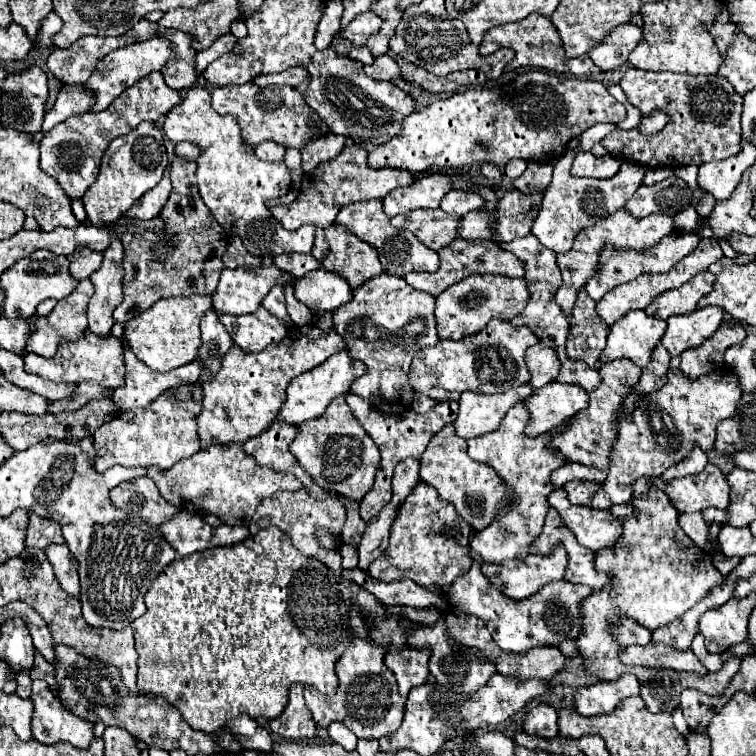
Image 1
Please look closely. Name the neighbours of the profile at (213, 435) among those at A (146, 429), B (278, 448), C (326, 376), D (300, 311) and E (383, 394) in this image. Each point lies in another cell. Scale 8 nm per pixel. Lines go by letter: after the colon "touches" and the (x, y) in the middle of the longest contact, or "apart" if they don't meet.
A: touches (199, 413)
B: touches (262, 432)
C: touches (301, 375)
D: touches (302, 325)
E: touches (341, 336)

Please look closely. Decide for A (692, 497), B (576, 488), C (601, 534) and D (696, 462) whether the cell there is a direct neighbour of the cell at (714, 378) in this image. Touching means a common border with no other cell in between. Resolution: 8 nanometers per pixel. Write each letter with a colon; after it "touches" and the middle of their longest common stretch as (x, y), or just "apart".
A: touches (641, 477)
B: touches (594, 494)
C: touches (598, 508)
D: touches (686, 456)

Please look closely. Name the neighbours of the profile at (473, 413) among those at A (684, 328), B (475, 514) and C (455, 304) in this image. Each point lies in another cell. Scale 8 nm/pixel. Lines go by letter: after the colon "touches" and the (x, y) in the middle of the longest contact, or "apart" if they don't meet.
A: apart
B: touches (457, 433)
C: apart

